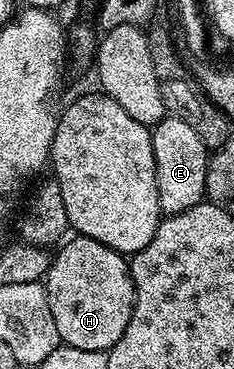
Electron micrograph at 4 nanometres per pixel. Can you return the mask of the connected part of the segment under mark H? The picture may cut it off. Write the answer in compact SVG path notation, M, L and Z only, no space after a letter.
M81 237L63 242L57 251L46 270L44 286L59 340L76 349L109 351L124 337L134 308L134 282L127 256L100 241Z

